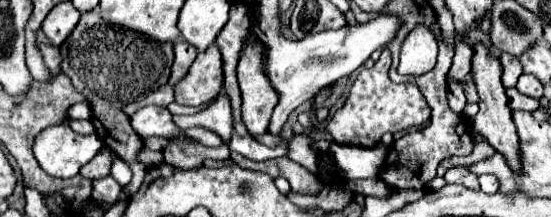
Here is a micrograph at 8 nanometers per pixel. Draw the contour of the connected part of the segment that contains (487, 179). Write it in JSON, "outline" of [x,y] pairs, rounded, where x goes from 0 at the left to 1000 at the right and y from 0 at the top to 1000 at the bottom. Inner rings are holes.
{"outline":[[[873,802],[869,839],[873,839],[873,876],[884,894],[898,894],[906,876],[906,829],[895,802]]]}

